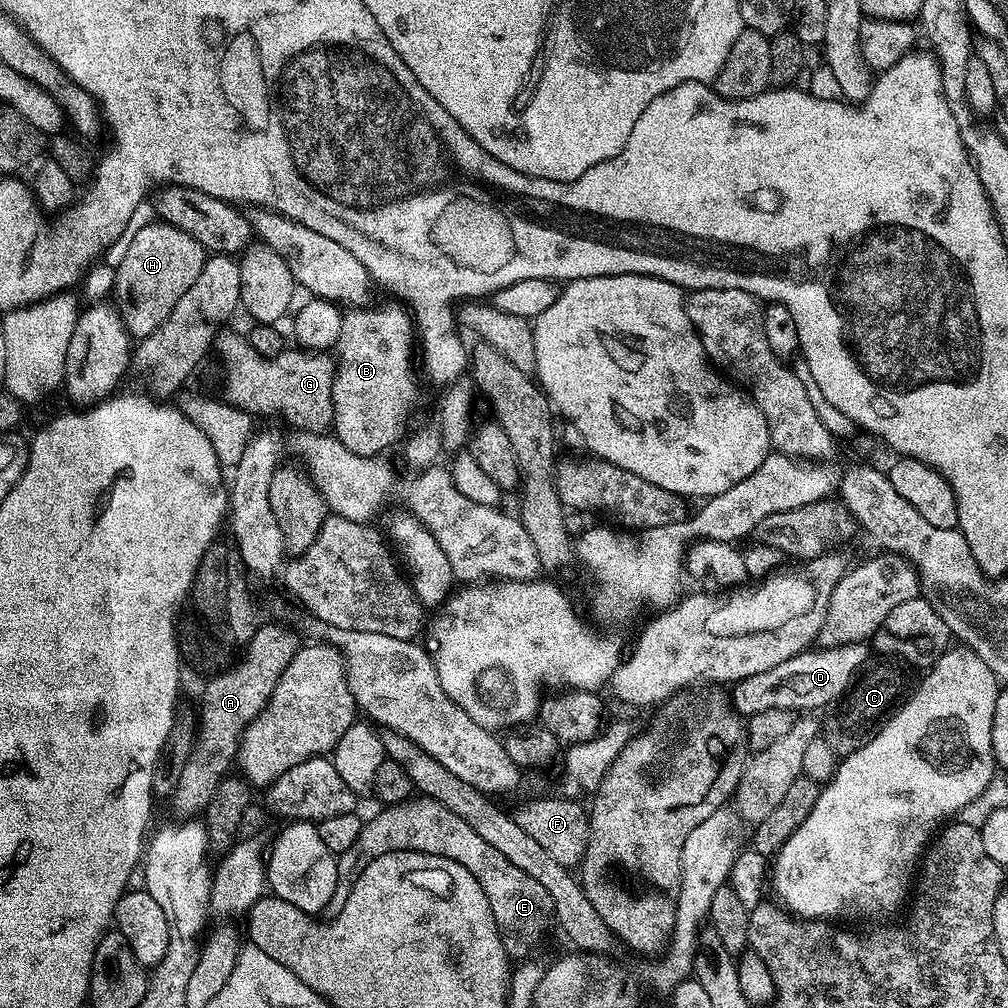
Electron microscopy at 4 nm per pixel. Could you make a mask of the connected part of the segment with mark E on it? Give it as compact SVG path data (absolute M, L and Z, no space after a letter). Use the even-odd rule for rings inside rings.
M426 798L417 801L414 804L412 804L413 802L394 804L380 810L384 812L378 813L372 821L369 819L365 823L355 851L361 852L364 858L381 856L387 852L421 852L450 858L454 862L458 862L458 866L466 866L466 870L470 870L470 874L474 874L474 878L478 878L478 886L482 886L482 890L490 902L490 910L494 910L494 922L498 926L498 934L502 938L504 953L513 961L526 959L543 942L544 935L554 928L556 918L554 902L550 898L546 886L542 886L542 882L534 882L534 878L530 878L530 874L522 874L522 870L518 870L518 866L514 866L514 862L510 862L500 854L490 842L486 842L486 838L482 838L482 834L478 834L478 830L474 830L474 826L470 826L462 818L458 818L458 814L446 810L436 800Z

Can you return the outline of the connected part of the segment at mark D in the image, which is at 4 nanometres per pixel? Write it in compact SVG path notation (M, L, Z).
M867 643L839 644L836 648L816 646L800 652L771 670L762 670L762 674L750 674L750 678L736 681L730 688L731 707L744 718L766 710L786 710L793 714L808 714L816 710L812 708L823 710L840 697L852 676L868 661L868 647Z

